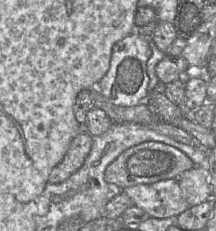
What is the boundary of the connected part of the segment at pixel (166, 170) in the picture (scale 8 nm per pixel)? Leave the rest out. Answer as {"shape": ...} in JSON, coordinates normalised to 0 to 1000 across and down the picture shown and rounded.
{"shape":[[[685,610],[560,662],[495,719],[481,775],[500,797],[569,823],[644,797],[704,797],[750,779],[819,775],[833,749],[880,736],[898,719],[889,693],[833,649],[759,619]]]}

